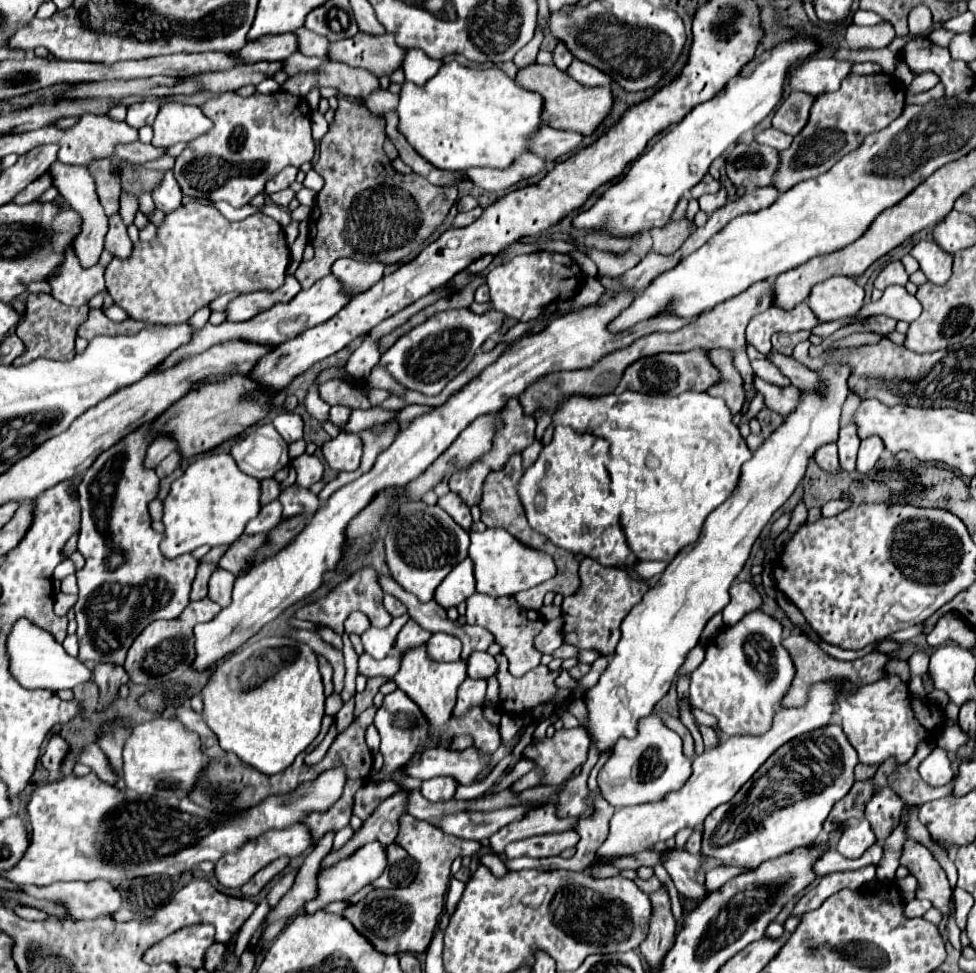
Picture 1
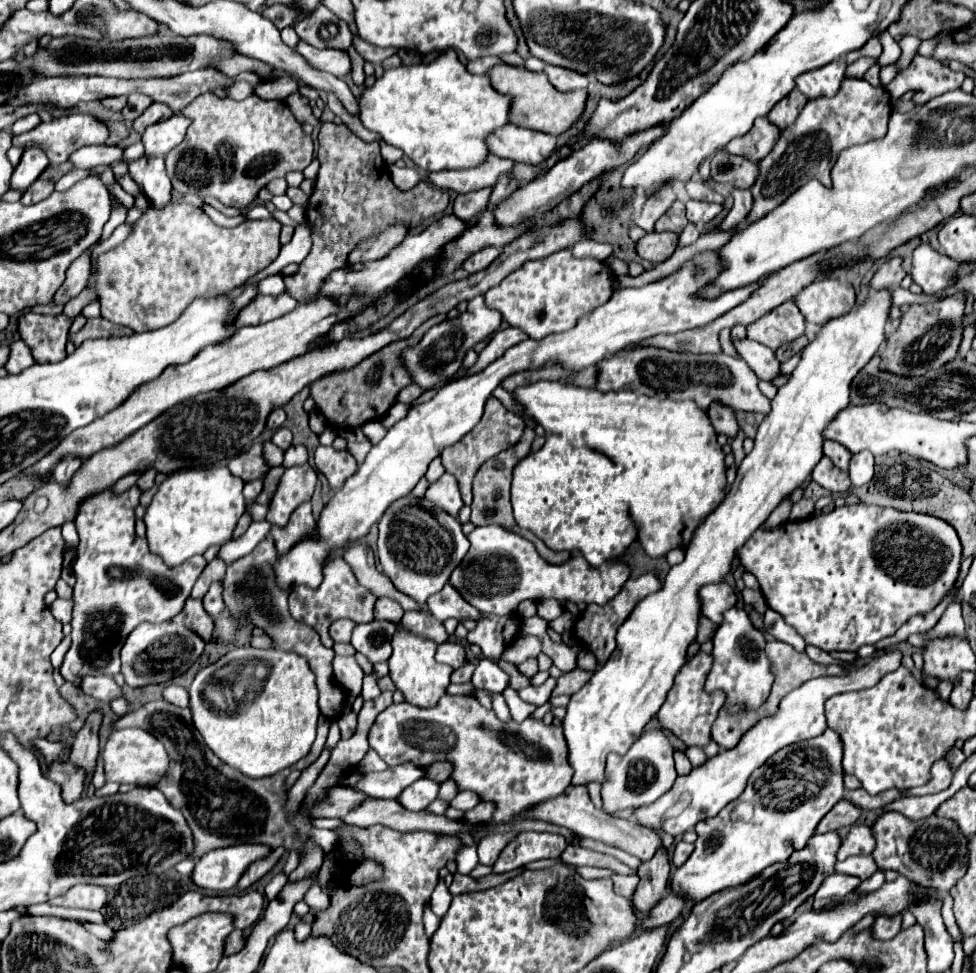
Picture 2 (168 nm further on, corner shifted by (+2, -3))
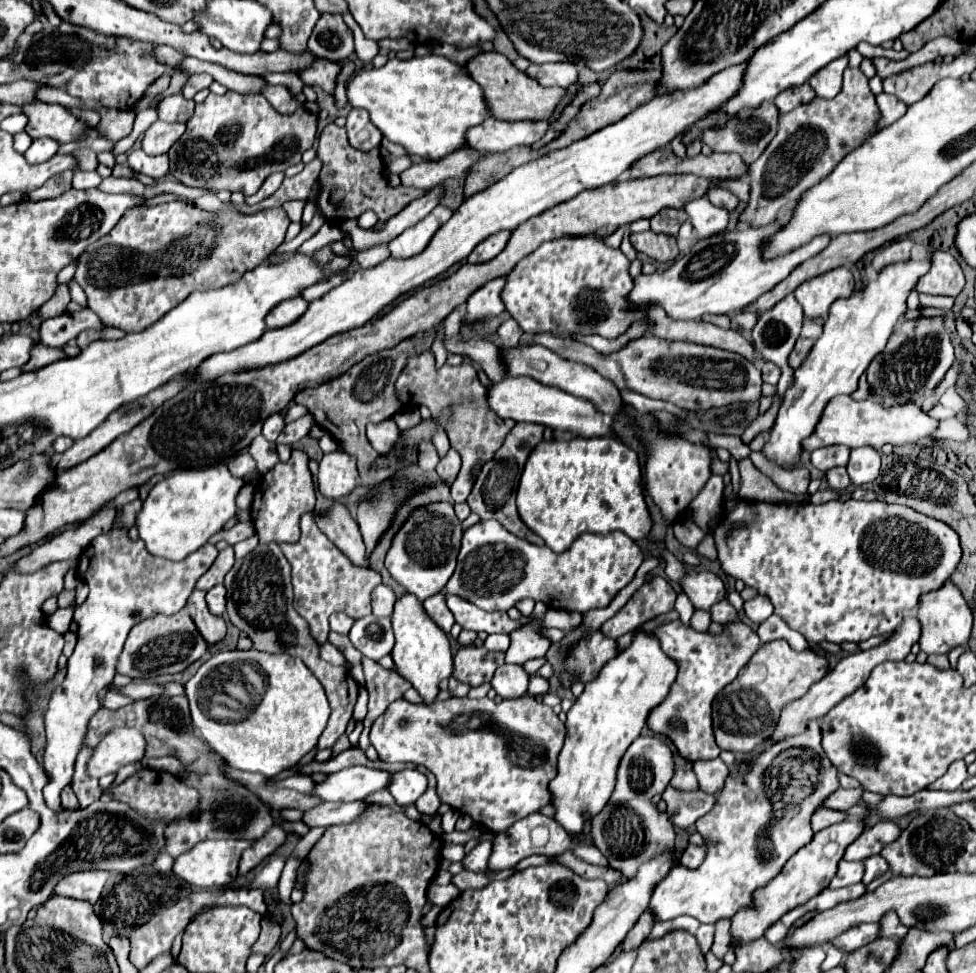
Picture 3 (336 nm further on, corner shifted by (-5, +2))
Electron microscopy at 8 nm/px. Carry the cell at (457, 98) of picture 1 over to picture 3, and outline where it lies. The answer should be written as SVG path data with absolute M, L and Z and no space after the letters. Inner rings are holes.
M425 55L401 61L391 57L383 67L363 67L357 69L355 75L347 83L347 101L351 107L361 107L369 111L371 123L393 143L405 147L409 155L437 161L449 155L451 151L465 145L465 131L473 125L479 125L489 117L481 87L463 71L463 65L449 61L439 55Z

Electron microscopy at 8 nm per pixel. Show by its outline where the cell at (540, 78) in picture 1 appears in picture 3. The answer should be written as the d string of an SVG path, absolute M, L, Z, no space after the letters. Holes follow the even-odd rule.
M481 51L465 65L467 73L483 87L483 97L487 99L487 109L491 111L491 117L503 119L503 121L539 121L549 119L559 103L559 99L565 95L563 87L541 87L537 81L529 79L525 73L517 71L513 63L497 53L497 51Z

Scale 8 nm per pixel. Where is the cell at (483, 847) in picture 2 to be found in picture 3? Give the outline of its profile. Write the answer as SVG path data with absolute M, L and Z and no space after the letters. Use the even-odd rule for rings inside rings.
M481 841L473 851L469 851L463 857L463 867L467 871L475 871L475 873L483 873L487 869L487 861L491 855L491 841Z

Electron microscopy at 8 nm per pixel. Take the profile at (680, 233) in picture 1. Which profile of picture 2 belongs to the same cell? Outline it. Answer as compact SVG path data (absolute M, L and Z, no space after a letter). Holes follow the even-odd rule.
M652 232L638 242L636 252L648 262L664 262L678 248L678 238L680 234L676 232Z

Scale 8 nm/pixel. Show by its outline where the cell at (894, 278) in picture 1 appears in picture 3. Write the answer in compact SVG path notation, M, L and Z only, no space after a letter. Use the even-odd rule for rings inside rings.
M899 239L893 245L879 249L875 253L875 257L873 257L873 263L871 263L873 269L879 271L879 269L883 269L889 263L911 259L911 247L913 247L913 241L911 239Z

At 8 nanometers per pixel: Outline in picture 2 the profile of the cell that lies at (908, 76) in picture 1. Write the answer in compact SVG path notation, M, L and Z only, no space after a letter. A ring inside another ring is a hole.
M905 36L898 42L902 54L896 62L899 72L904 70L916 55L921 40L915 36Z

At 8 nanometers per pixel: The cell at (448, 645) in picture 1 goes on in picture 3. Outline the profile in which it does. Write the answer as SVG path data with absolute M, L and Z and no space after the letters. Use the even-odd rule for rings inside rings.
M479 645L461 647L453 659L453 675L457 681L467 683L469 687L479 687L491 681L491 675L497 667L503 665L505 653L493 653Z

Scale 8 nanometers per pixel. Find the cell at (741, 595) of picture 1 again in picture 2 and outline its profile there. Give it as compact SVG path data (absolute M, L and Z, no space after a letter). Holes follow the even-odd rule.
M726 582L704 586L700 590L700 598L702 598L702 614L710 618L714 624L720 624L720 620L724 620L726 608L734 608L738 600L736 592Z

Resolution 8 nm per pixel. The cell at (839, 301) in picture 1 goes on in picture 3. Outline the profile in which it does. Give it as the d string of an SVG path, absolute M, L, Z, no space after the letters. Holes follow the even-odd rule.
M837 267L829 273L817 275L815 279L803 281L795 289L795 299L803 307L804 322L801 329L803 338L816 341L823 332L818 319L824 319L829 305L839 297L853 295L853 273L847 267Z

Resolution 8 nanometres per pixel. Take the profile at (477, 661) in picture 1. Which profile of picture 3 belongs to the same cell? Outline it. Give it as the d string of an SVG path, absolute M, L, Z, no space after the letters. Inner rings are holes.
M503 665L495 671L491 687L503 699L519 699L527 693L529 673L521 665Z

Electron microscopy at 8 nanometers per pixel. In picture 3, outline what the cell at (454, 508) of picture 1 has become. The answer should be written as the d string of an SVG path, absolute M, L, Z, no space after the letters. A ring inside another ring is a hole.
M449 449L449 453L445 457L441 457L441 461L437 465L437 475L439 475L439 479L443 479L443 483L451 485L459 473L459 467L461 467L459 453L455 449Z

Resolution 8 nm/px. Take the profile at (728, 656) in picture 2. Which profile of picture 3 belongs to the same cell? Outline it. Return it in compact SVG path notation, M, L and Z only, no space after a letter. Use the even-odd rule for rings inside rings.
M721 599L719 603L715 603L715 607L711 607L709 613L711 613L713 621L717 621L717 623L721 623L721 625L725 625L725 623L737 619L737 611L729 605L727 599Z

